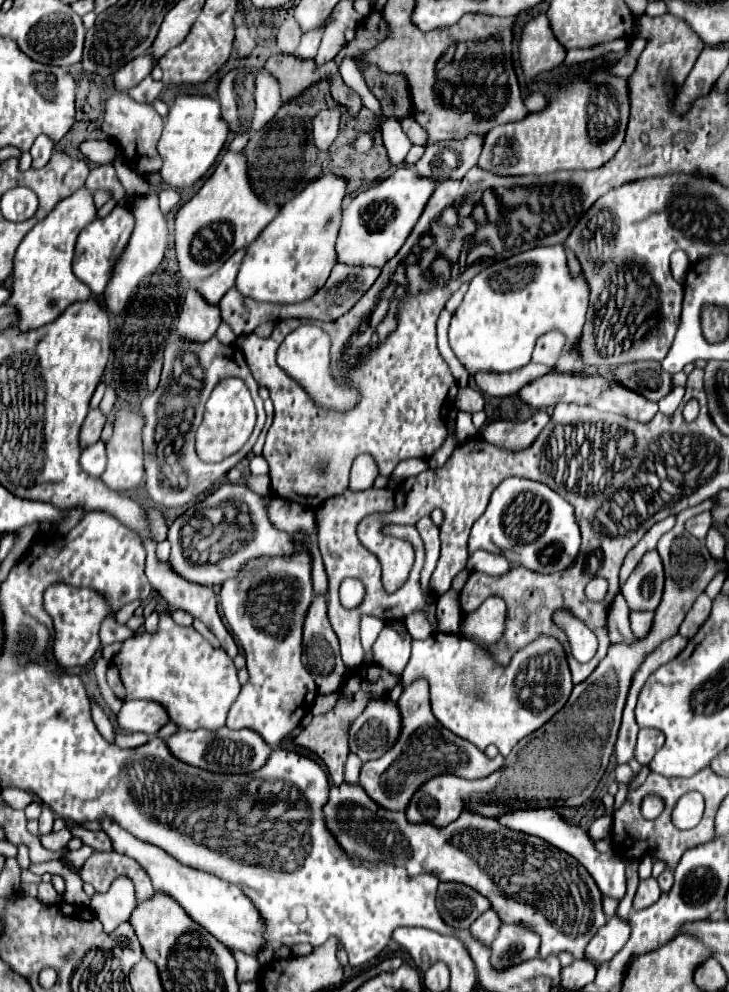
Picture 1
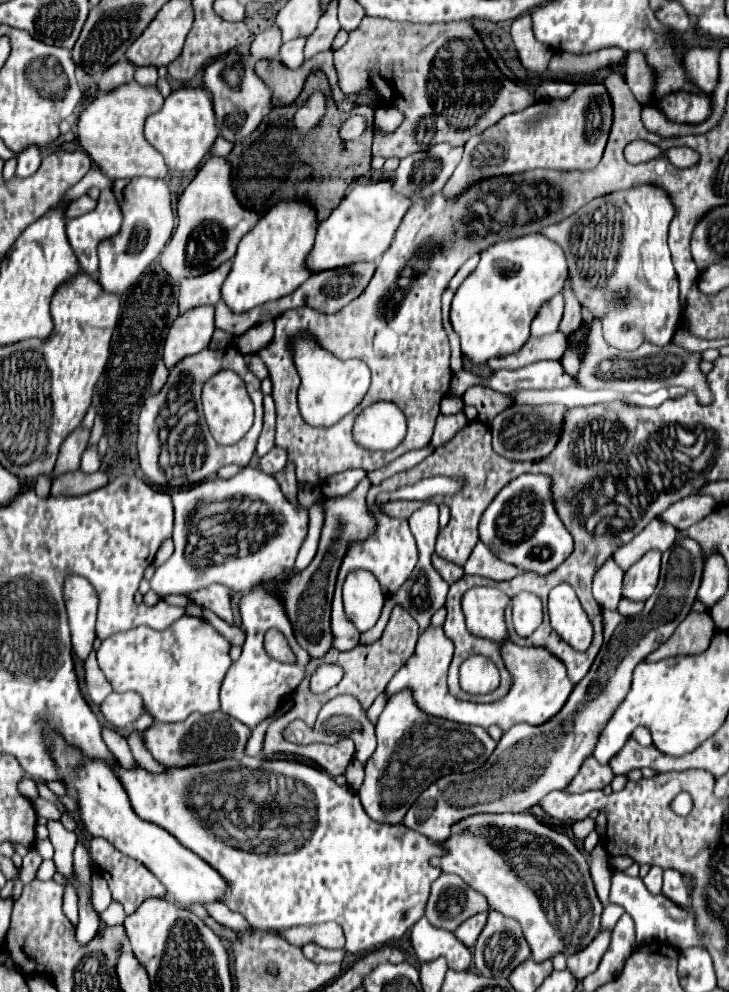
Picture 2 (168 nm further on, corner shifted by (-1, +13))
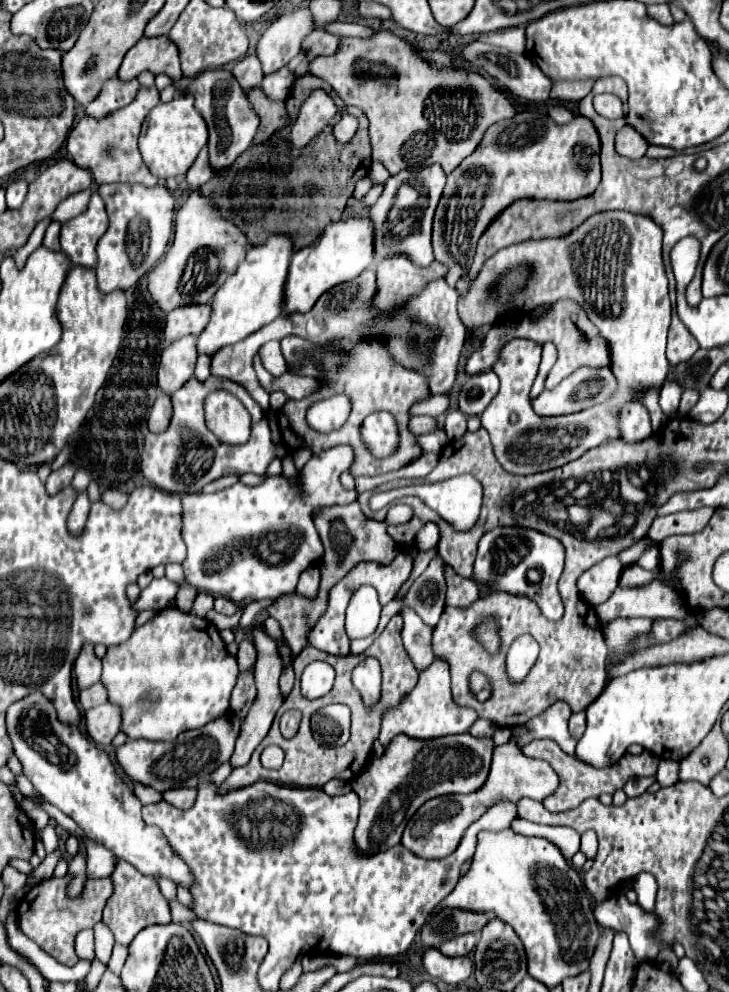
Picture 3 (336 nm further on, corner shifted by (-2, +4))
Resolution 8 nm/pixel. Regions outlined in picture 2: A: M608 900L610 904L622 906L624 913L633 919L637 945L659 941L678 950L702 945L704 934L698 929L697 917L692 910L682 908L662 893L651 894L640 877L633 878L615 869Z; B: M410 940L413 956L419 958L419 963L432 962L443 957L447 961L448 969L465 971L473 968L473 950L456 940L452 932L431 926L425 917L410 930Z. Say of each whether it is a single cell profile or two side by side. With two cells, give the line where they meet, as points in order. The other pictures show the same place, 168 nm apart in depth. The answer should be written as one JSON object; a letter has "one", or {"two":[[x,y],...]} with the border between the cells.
{"A":"one","B":"one"}

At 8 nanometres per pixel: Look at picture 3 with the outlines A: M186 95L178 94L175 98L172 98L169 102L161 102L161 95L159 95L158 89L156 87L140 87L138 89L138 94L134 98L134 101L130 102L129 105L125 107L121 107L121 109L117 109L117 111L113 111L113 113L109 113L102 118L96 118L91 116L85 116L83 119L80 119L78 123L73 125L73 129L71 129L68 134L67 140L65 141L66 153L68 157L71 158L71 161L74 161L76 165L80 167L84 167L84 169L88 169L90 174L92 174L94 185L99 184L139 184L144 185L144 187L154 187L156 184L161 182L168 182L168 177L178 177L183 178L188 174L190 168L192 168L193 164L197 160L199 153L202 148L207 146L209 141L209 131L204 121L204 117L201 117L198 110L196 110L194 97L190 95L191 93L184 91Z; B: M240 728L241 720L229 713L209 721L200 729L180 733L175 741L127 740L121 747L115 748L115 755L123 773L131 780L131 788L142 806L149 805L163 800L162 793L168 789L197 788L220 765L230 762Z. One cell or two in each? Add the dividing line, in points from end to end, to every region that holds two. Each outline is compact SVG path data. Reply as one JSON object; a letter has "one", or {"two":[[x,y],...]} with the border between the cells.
{"A":{"two":[[160,102],[145,116],[138,136],[138,150],[141,158],[147,168],[160,182]]},"B":{"two":[[131,780],[137,780],[143,784],[150,785],[161,794]]}}

